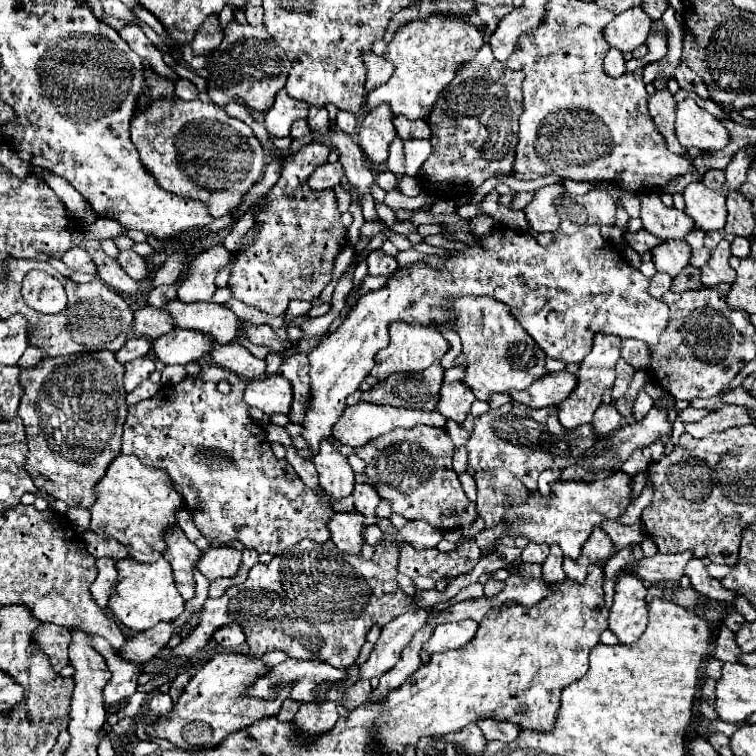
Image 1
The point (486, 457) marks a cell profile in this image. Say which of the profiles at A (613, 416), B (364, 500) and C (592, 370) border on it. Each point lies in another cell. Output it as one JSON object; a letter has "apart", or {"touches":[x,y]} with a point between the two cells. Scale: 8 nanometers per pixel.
{"A":{"touches":[593,430]},"B":"apart","C":{"touches":[564,426]}}

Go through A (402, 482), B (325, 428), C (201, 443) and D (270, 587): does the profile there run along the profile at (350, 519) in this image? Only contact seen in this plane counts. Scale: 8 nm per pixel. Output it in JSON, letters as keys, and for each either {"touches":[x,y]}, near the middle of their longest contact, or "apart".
{"A":"apart","B":"apart","C":{"touches":[327,526]},"D":{"touches":[342,550]}}

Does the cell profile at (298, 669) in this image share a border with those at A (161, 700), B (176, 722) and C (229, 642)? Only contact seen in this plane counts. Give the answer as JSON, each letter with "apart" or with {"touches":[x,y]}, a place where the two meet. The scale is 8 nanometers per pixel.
{"A":"apart","B":{"touches":[271,688]},"C":"apart"}

